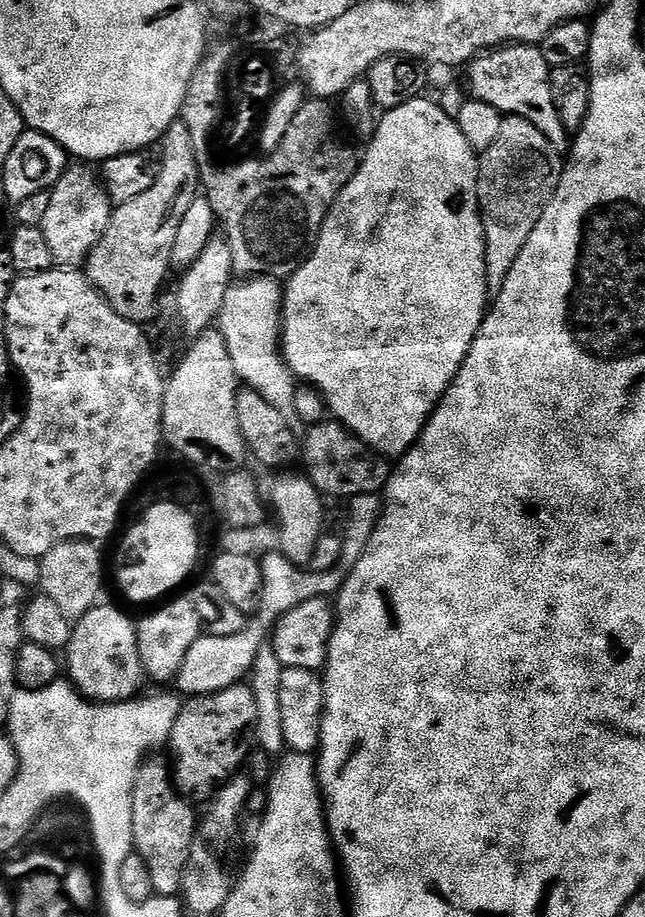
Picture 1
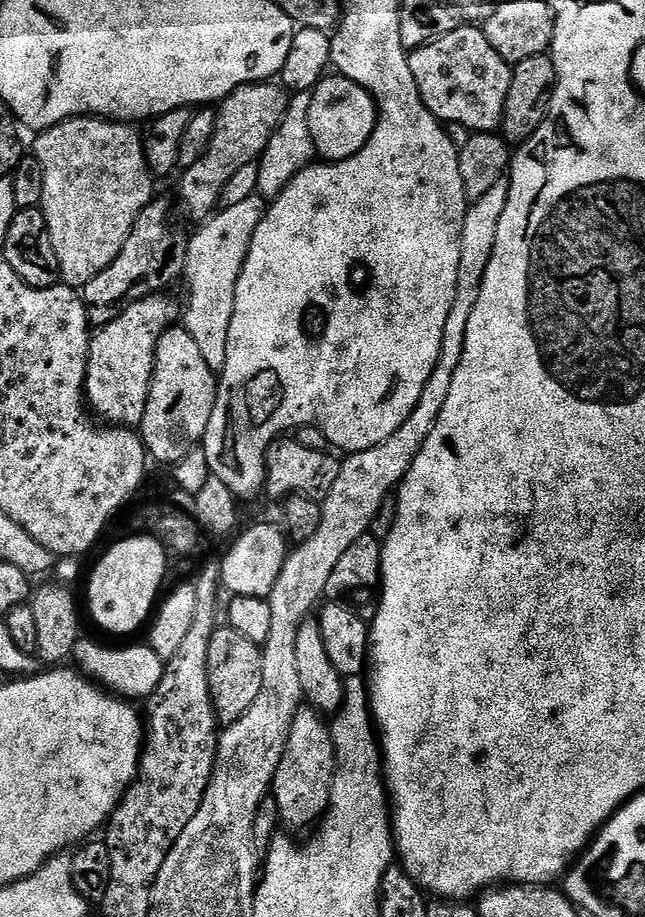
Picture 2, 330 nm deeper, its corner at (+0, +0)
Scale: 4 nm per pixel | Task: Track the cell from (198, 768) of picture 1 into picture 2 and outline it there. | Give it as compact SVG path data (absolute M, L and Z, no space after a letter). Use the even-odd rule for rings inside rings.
M218 626L210 638L210 658L208 659L208 677L210 678L210 694L212 705L216 711L216 719L227 726L238 722L250 706L254 706L254 698L262 691L262 658L261 645L250 642L250 638L238 634L238 630L227 626Z

